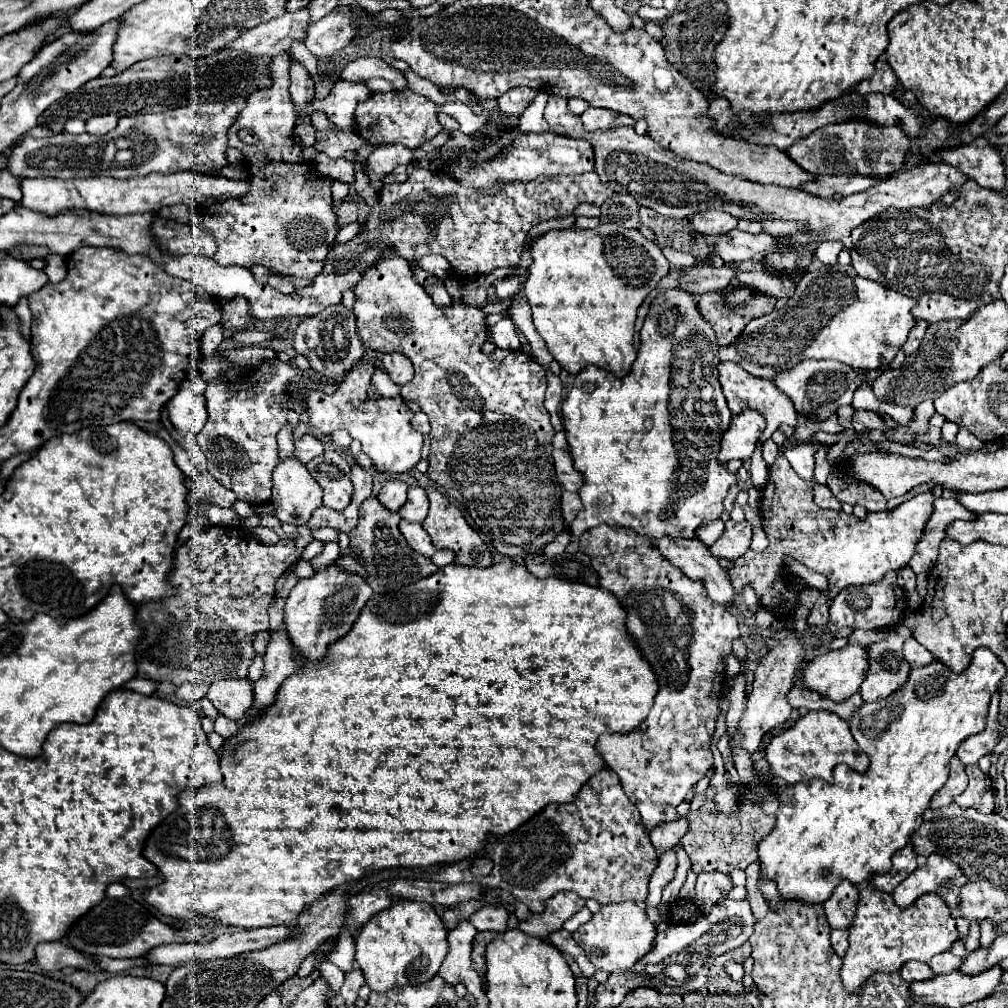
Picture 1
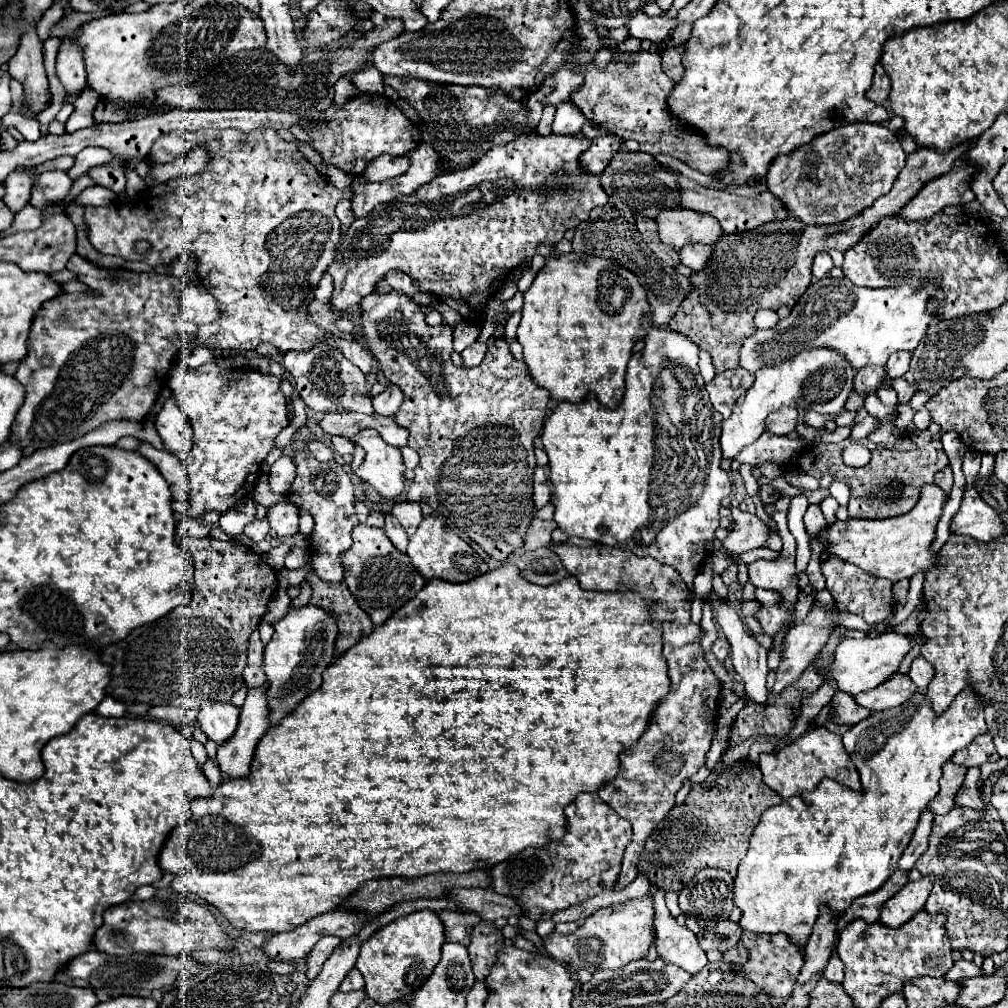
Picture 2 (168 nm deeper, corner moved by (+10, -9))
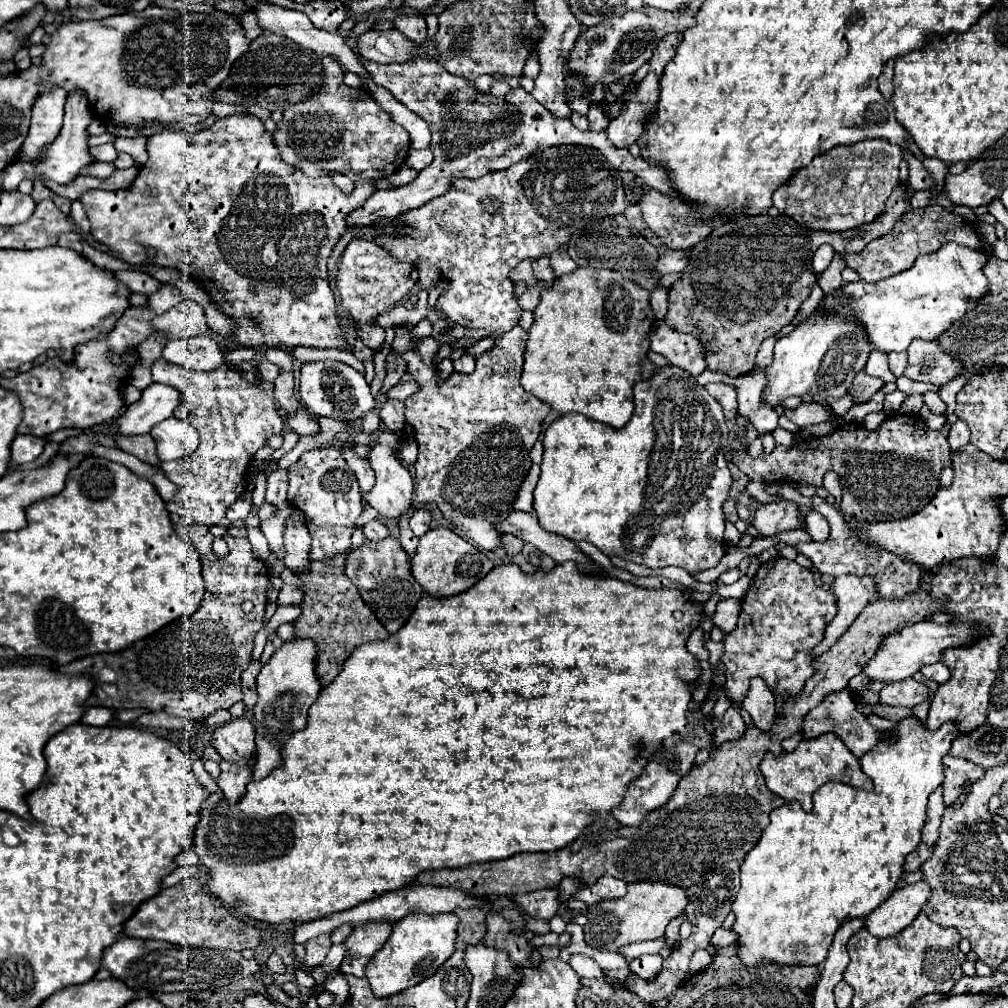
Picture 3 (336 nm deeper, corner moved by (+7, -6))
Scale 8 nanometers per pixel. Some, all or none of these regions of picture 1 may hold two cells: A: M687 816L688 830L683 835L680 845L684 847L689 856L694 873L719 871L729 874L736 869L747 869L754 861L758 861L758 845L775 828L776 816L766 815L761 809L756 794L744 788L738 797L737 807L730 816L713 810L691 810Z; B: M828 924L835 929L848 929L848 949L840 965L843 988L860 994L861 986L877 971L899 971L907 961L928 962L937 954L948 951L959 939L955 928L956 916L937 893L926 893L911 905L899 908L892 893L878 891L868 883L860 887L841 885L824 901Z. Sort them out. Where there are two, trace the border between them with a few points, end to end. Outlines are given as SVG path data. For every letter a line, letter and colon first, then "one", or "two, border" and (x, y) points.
A: one
B: two, border (859, 887), (857, 889), (858, 897), (855, 911), (848, 928)

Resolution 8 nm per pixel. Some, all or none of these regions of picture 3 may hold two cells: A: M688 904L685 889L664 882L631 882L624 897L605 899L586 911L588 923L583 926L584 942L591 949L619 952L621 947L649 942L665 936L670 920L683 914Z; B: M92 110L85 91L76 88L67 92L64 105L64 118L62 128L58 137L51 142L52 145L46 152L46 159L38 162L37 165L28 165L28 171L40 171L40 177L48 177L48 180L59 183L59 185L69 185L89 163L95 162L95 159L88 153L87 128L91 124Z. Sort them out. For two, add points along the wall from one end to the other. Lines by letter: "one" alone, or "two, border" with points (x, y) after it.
A: one
B: one

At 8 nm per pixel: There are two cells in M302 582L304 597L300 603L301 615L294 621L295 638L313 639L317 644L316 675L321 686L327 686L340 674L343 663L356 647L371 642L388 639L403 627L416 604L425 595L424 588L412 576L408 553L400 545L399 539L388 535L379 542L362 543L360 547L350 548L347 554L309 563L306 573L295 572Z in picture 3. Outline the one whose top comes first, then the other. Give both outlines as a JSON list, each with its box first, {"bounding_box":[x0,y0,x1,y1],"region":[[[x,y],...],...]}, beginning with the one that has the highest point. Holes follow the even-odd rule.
[{"bounding_box":[345,535,425,634],"region":[[[388,535],[388,537],[379,540],[379,542],[366,540],[360,547],[350,548],[346,554],[345,573],[348,579],[354,583],[356,590],[360,592],[361,599],[366,603],[366,606],[376,615],[376,618],[380,620],[380,623],[384,625],[389,634],[395,634],[403,627],[410,614],[414,612],[418,601],[425,595],[424,588],[412,576],[408,553],[400,545],[399,539],[392,537],[392,535]]]},{"bounding_box":[294,554,389,686],"region":[[[346,554],[309,563],[306,573],[295,572],[302,582],[301,615],[294,621],[295,638],[313,639],[317,644],[316,675],[327,686],[340,674],[343,663],[356,647],[388,639],[389,632],[361,599],[360,592],[345,573]]]}]

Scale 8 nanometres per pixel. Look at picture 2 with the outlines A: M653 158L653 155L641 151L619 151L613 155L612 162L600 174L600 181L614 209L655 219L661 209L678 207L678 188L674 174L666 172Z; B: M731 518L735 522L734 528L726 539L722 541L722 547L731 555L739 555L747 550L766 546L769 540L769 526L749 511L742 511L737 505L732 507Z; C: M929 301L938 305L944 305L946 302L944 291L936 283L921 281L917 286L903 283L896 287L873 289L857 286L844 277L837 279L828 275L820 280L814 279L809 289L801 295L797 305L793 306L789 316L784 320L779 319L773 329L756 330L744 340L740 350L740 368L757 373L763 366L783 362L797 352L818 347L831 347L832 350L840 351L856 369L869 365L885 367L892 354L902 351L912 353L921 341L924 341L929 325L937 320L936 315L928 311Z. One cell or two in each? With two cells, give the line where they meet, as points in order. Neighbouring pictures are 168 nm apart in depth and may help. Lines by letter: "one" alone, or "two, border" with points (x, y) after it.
A: one
B: one
C: one

